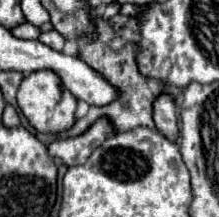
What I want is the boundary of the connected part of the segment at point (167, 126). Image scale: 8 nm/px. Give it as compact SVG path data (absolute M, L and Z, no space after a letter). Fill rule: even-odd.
M161 94L161 98L157 98L157 102L153 104L153 118L157 124L157 130L161 134L165 134L165 138L175 140L177 138L177 124L179 124L179 114L177 114L177 106L173 102L173 98L169 94Z

